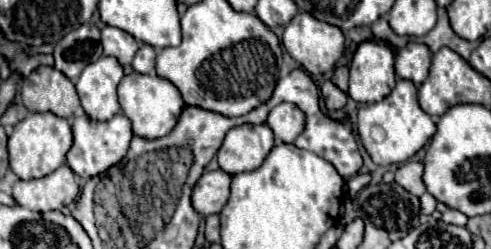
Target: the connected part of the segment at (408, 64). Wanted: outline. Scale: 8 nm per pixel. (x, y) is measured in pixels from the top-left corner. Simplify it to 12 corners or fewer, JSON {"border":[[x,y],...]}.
{"border":[[410,42],[396,52],[396,74],[418,86],[428,78],[430,50]]}

